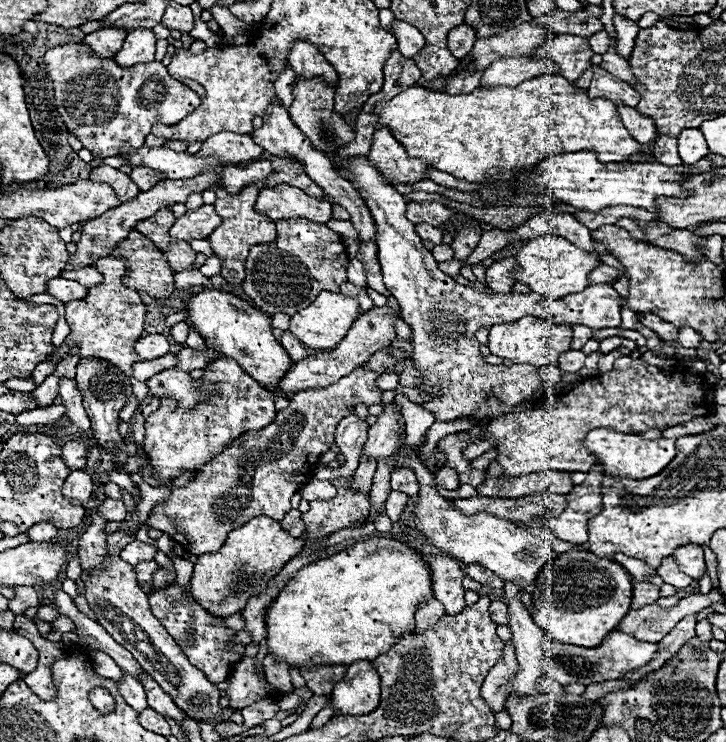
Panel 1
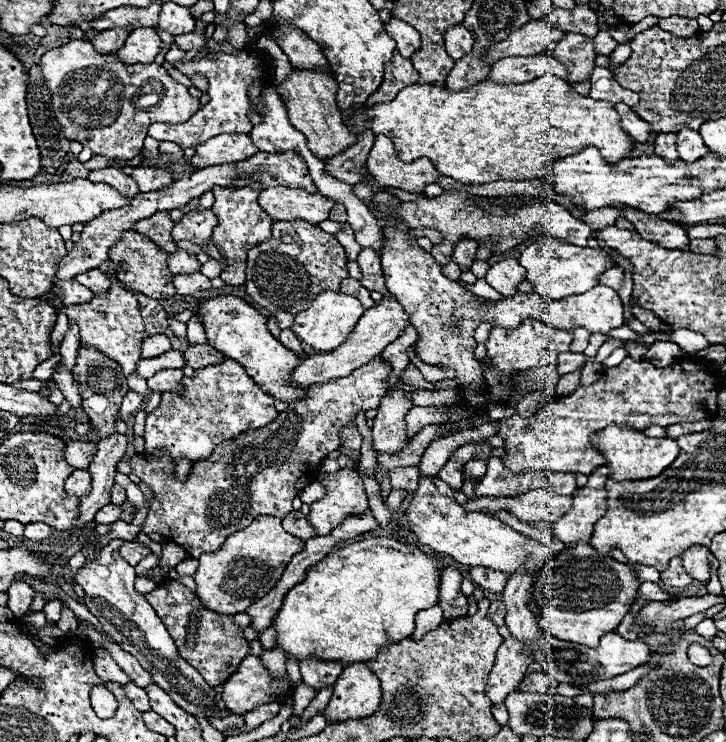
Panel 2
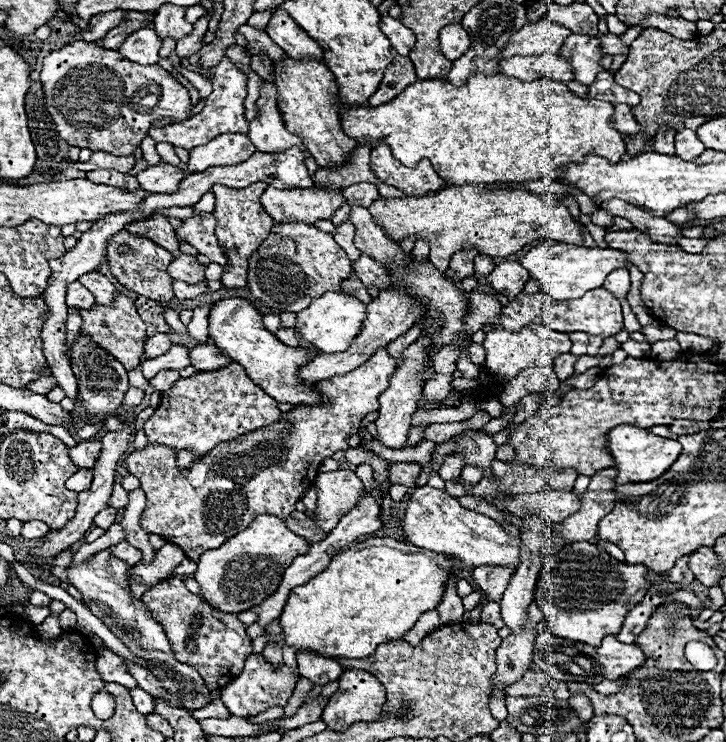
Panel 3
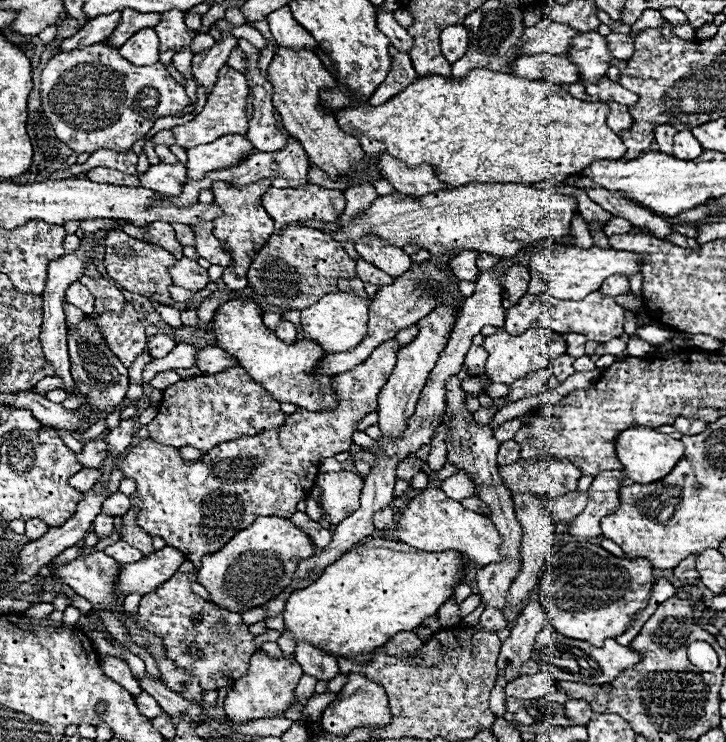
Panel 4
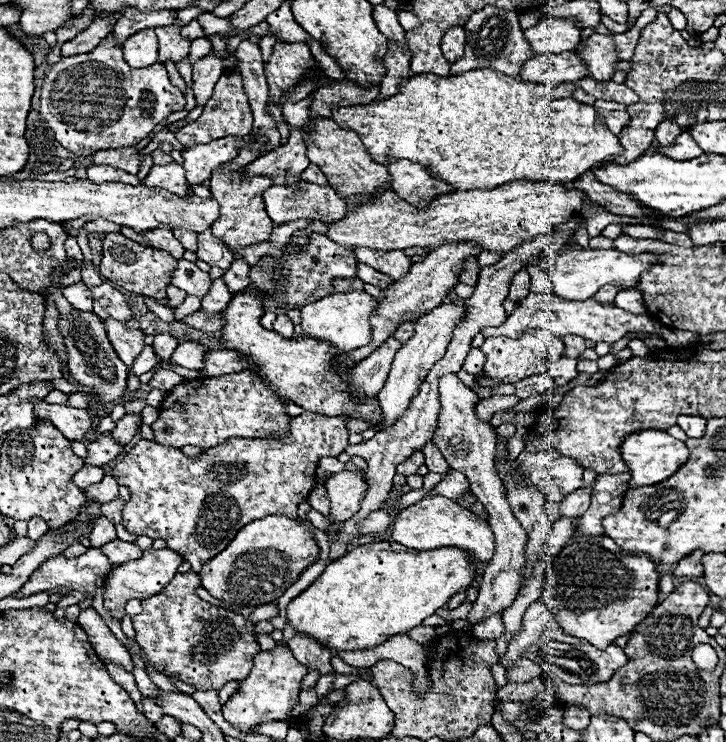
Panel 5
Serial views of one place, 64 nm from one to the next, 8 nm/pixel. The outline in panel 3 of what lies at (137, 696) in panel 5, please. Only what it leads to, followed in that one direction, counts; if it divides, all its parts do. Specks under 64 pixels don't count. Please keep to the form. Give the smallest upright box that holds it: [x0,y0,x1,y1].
[96,650,136,690]

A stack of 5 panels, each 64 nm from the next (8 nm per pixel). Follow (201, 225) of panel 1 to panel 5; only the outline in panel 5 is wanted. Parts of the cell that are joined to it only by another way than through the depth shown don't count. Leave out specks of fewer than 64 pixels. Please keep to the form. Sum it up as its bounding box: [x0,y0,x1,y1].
[196,228,234,270]

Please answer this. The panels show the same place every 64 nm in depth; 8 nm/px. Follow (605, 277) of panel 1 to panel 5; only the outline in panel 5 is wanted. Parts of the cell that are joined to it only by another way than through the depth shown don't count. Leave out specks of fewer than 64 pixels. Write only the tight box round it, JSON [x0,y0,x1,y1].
[594,284,618,304]

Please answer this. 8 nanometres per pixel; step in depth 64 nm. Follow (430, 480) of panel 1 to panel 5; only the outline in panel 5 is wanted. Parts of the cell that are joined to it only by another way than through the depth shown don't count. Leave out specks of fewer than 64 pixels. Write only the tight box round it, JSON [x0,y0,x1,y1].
[392,496,494,560]

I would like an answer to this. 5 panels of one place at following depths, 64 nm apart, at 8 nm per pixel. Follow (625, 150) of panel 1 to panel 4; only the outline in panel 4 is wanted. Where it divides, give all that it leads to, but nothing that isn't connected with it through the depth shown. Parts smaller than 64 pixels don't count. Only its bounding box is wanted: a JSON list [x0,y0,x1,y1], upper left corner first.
[336,68,626,188]

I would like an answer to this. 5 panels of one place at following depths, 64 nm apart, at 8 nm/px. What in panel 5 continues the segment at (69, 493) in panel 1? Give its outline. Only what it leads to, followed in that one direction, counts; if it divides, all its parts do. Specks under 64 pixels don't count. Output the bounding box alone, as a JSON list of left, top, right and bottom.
[72,464,104,490]

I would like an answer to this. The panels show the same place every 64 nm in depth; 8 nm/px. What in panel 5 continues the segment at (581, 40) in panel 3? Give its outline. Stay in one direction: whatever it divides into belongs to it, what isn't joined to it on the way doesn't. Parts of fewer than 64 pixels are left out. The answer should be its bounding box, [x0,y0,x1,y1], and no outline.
[576,34,620,80]

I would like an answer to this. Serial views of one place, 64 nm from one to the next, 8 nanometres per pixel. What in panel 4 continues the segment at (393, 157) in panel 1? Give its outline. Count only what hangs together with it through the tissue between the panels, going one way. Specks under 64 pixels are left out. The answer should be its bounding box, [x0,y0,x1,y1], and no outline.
[376,154,448,198]

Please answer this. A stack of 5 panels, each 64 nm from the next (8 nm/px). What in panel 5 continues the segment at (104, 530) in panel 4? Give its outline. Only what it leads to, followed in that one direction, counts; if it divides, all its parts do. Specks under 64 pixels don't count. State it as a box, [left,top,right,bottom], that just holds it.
[90,518,116,548]

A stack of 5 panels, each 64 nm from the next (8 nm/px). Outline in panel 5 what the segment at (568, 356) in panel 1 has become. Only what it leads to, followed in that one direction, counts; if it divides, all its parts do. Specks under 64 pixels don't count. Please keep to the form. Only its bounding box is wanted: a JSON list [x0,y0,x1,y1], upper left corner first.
[548,356,578,386]

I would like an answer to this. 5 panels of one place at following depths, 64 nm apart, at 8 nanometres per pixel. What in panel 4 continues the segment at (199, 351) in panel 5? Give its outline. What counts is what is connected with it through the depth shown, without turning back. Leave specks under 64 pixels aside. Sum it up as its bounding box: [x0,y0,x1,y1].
[142,344,198,382]

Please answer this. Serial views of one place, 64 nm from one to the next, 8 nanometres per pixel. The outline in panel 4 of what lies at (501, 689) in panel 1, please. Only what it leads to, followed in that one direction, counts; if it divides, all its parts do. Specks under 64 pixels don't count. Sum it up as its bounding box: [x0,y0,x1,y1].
[498,600,550,680]

